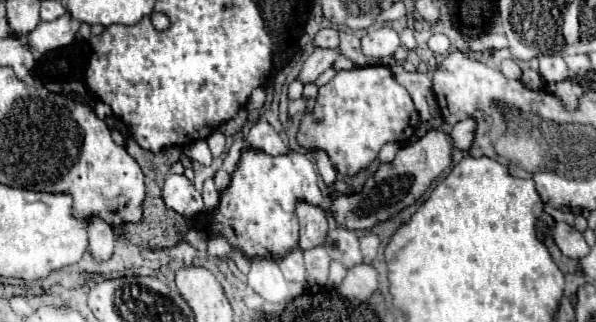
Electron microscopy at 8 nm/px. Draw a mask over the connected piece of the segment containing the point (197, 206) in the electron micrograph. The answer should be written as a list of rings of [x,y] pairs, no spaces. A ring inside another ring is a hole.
[[[168,175],[162,191],[164,203],[184,217],[192,217],[204,211],[202,195],[194,189],[186,175]]]

